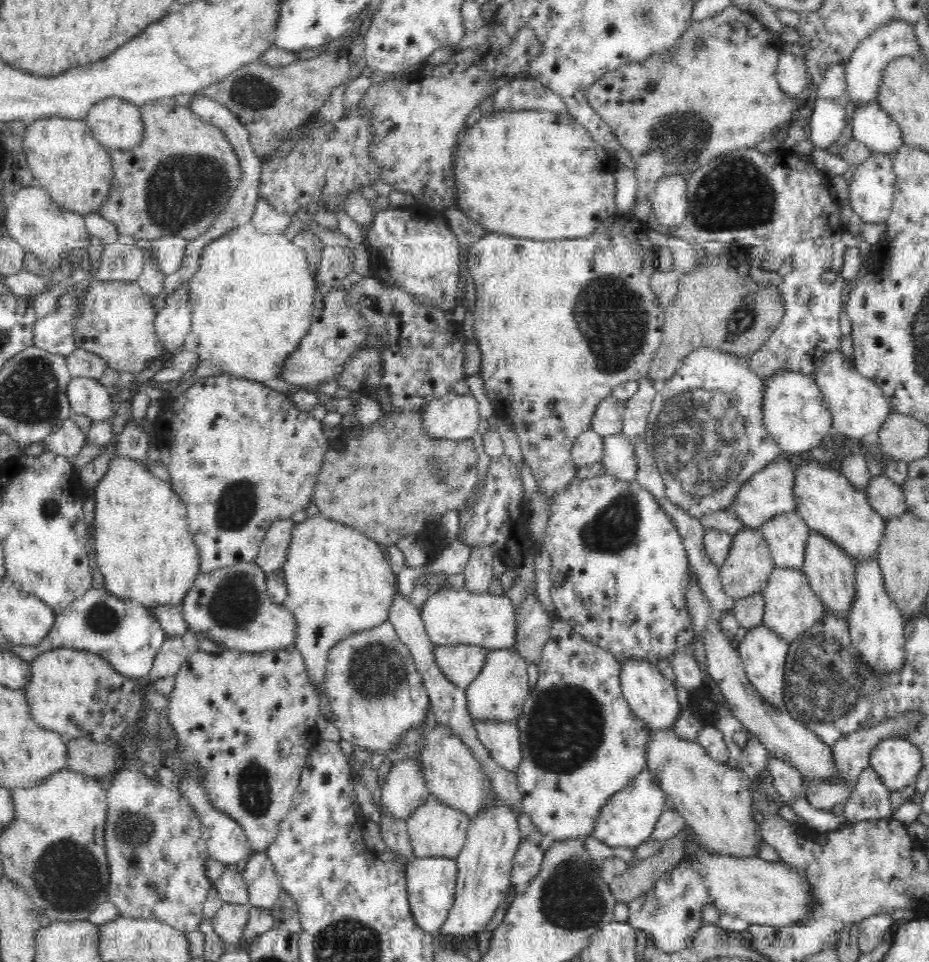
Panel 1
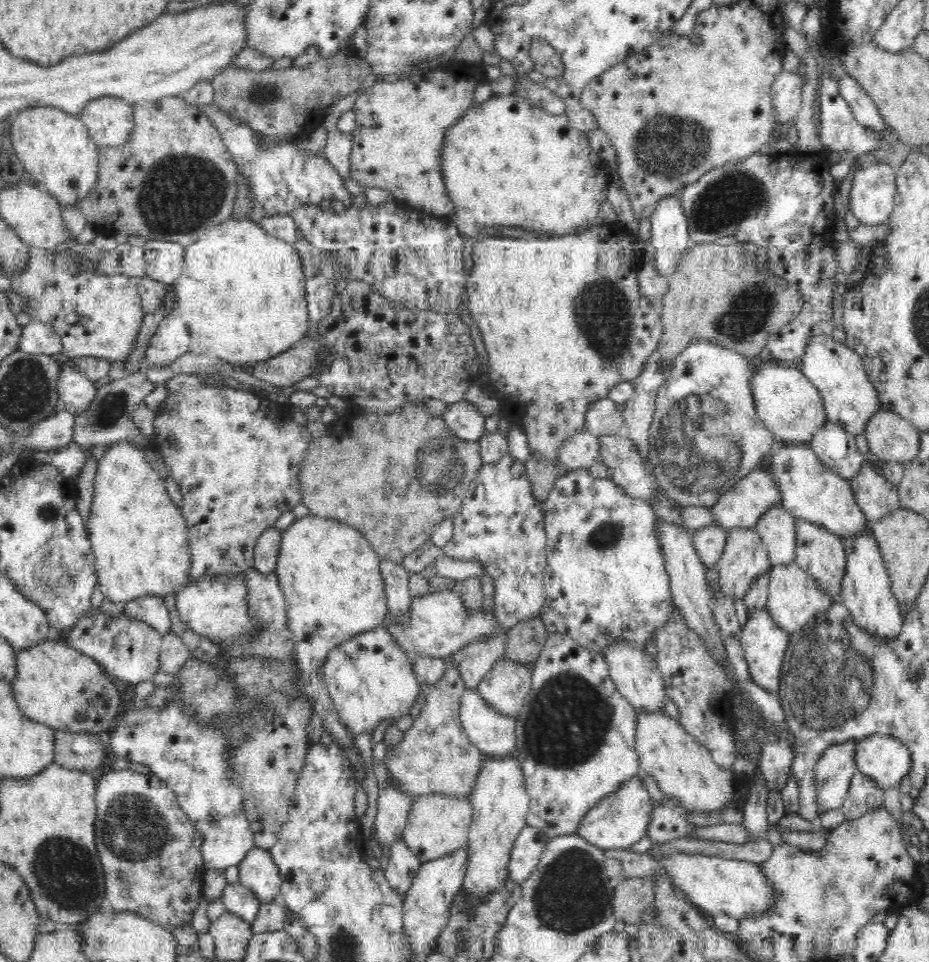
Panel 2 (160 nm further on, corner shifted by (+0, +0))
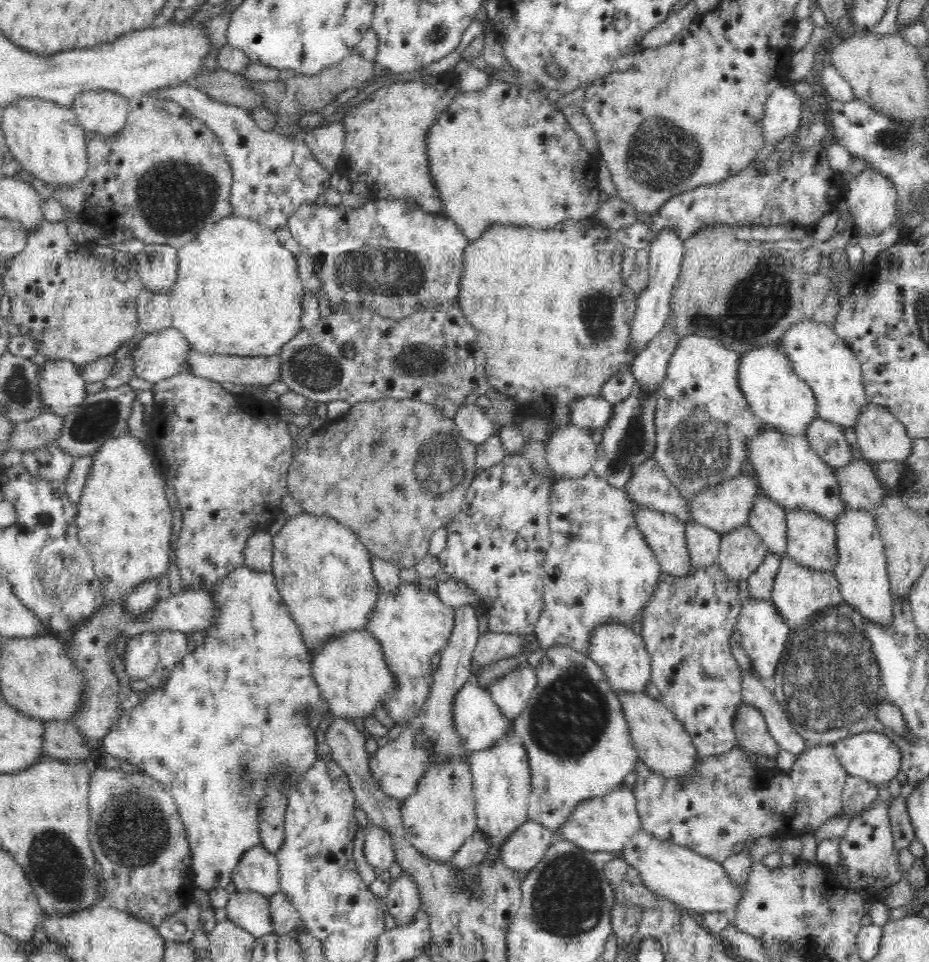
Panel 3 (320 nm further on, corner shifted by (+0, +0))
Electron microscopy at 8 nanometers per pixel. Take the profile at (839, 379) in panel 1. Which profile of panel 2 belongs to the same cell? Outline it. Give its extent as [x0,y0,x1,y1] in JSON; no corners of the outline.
[799,335,882,434]

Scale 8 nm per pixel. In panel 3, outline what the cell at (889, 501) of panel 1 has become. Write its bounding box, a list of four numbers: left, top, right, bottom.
[834,460,886,511]

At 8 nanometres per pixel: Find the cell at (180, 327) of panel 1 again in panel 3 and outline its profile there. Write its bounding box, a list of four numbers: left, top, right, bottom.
[132,326,190,383]

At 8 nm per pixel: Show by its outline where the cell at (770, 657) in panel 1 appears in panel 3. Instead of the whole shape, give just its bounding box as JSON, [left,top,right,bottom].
[737,598,792,683]

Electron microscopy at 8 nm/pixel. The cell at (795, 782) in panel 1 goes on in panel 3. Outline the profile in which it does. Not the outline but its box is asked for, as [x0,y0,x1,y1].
[733,703,779,760]

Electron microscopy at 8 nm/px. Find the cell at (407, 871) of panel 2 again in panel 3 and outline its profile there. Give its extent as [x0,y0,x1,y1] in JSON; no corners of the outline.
[387,871,420,926]

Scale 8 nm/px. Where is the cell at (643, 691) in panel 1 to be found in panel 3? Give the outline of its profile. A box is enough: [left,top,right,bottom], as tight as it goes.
[586,623,651,694]

